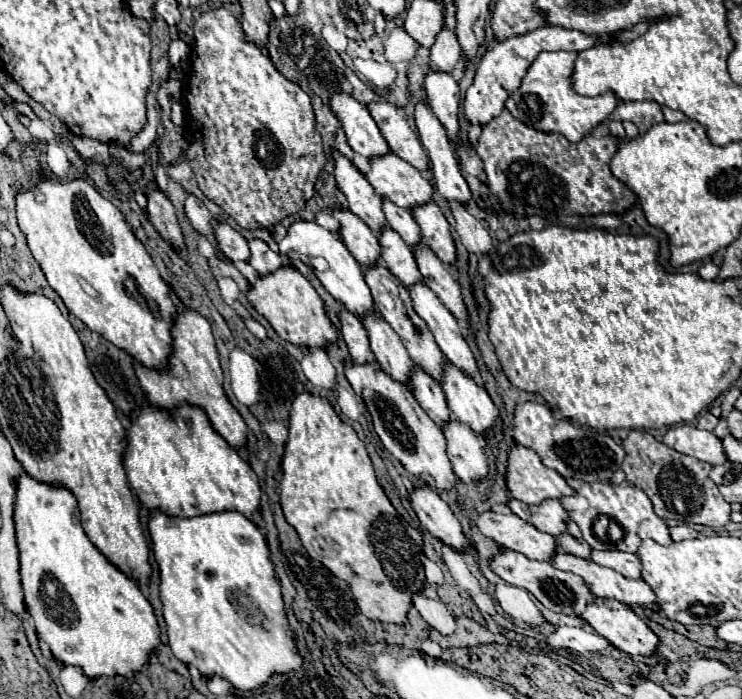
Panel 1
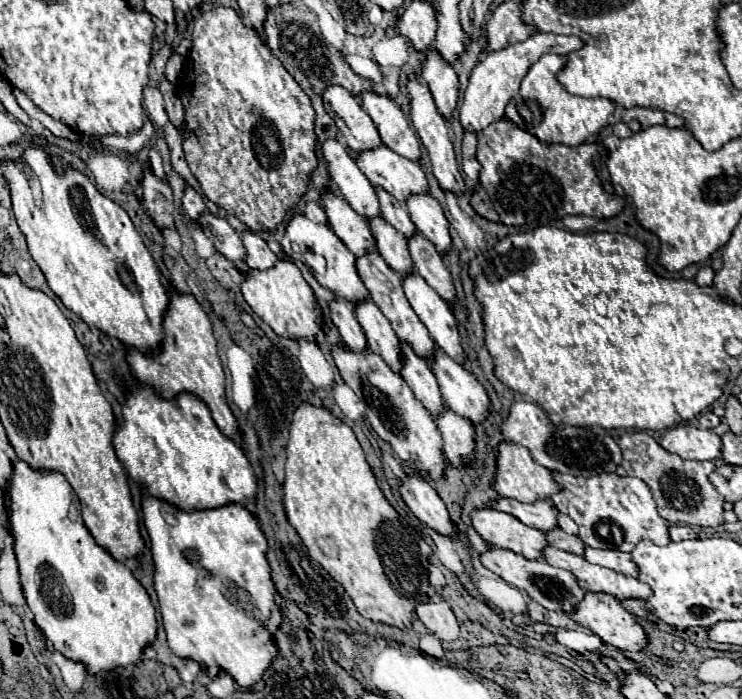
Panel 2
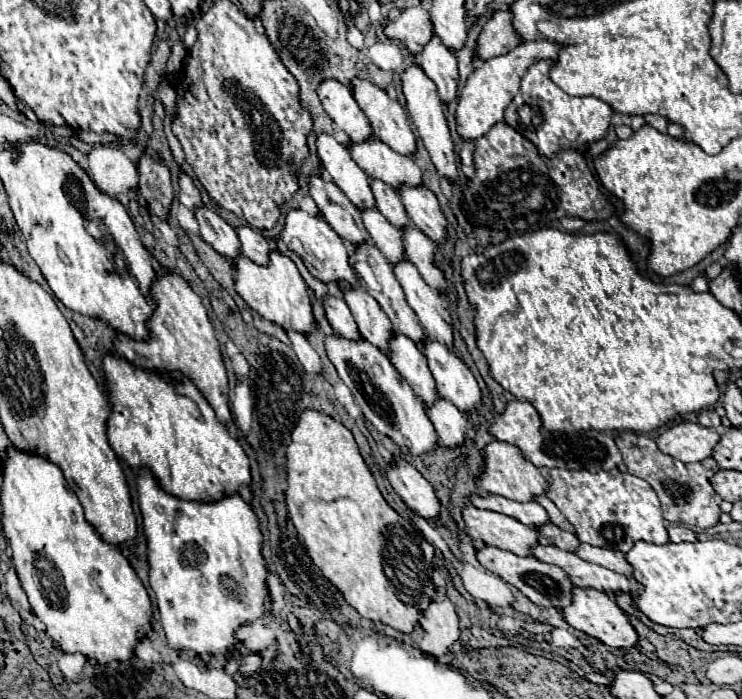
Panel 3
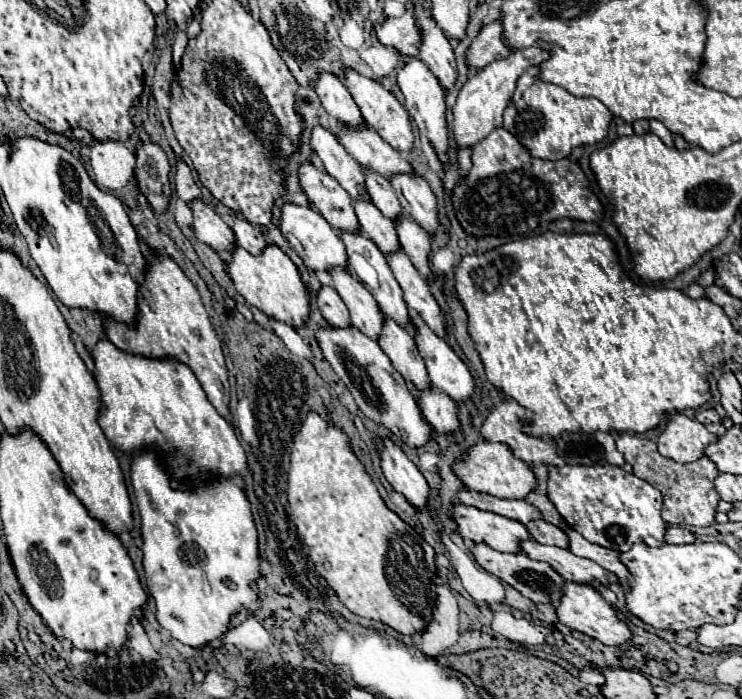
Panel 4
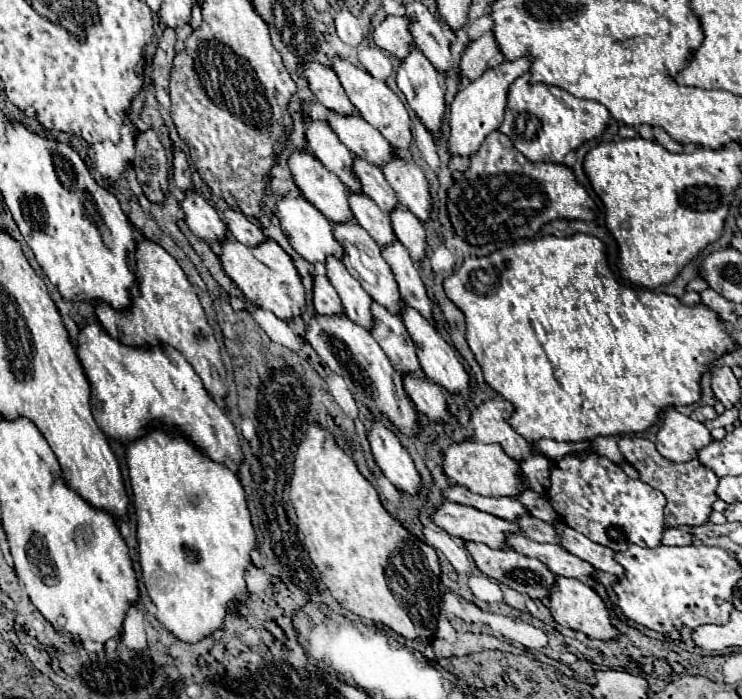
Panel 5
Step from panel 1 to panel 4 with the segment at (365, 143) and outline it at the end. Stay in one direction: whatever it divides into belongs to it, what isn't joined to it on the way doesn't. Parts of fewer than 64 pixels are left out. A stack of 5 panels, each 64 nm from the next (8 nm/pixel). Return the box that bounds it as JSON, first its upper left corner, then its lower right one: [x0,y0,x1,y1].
[314,72,364,126]

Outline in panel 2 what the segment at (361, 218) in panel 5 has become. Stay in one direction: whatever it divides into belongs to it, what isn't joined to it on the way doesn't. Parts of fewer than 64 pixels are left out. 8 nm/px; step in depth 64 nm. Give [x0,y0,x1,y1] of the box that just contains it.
[368,216,412,276]

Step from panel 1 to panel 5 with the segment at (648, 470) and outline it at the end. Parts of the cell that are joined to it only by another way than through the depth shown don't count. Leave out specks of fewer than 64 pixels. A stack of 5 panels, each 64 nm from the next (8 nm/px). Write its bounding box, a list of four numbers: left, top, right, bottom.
[618,436,718,526]

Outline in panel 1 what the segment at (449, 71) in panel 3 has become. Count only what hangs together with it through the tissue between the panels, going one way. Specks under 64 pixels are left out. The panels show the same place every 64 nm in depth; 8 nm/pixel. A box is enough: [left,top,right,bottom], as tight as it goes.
[424,70,460,142]

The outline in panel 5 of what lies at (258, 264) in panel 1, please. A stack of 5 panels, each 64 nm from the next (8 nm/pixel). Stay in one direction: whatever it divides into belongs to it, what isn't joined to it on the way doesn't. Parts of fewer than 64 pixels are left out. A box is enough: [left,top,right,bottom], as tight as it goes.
[224,208,266,246]

